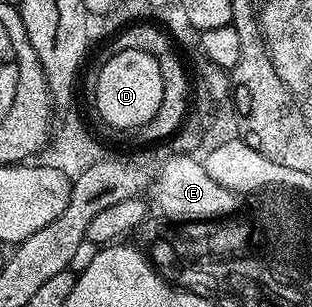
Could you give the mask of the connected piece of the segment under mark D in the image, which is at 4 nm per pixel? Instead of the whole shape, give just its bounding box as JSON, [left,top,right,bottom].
[96,52,162,132]

